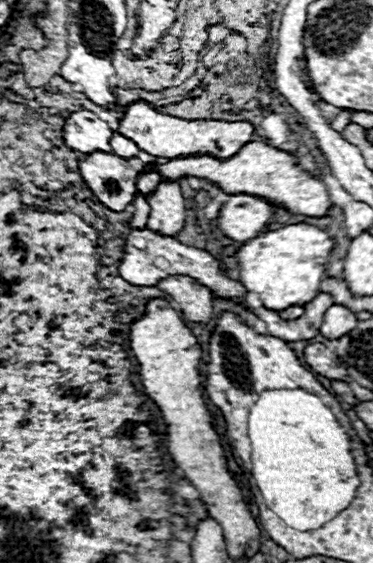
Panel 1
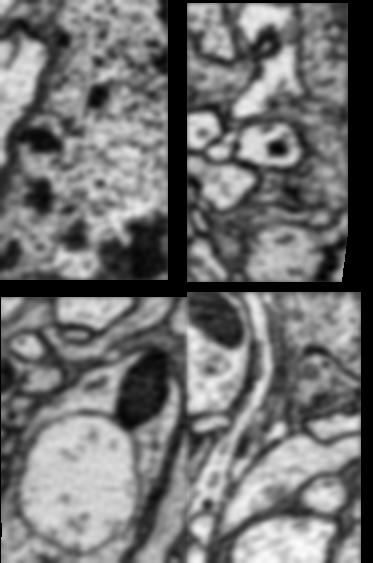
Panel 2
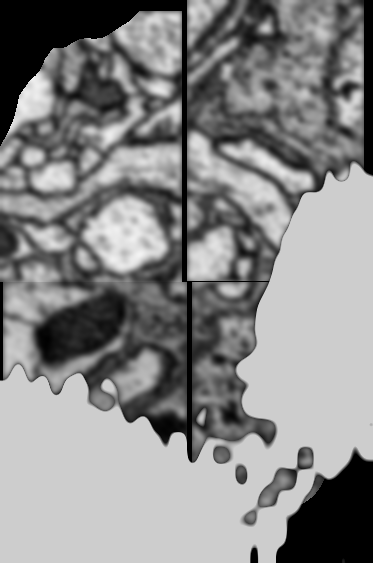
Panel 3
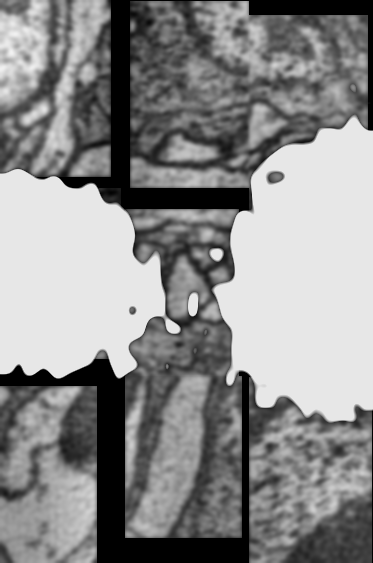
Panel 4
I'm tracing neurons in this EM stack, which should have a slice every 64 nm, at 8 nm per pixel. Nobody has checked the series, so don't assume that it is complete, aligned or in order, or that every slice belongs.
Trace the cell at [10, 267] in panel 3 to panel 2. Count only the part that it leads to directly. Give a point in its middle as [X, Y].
[21, 402]

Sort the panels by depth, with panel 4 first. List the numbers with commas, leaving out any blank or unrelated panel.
4, 3, 2, 1

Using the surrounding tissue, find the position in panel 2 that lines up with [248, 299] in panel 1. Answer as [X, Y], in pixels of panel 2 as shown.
[123, 319]

